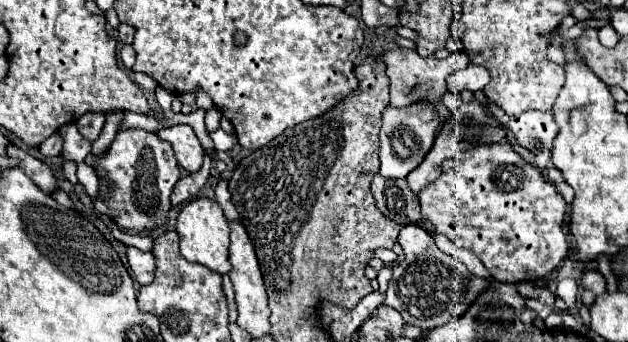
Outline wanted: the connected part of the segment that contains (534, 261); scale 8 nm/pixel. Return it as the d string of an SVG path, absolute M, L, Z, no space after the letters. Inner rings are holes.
M509 142L475 146L445 160L441 176L421 192L419 204L435 232L471 250L497 282L547 278L569 252L563 232L567 202Z

